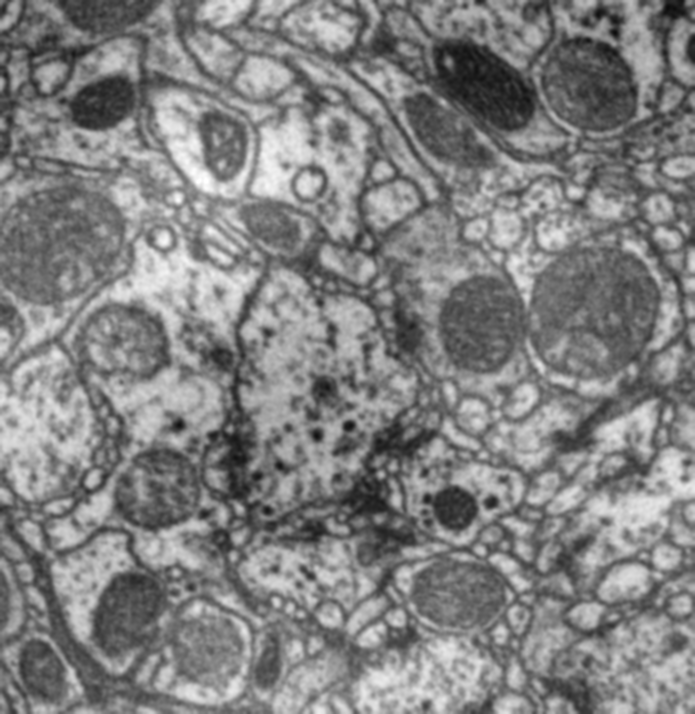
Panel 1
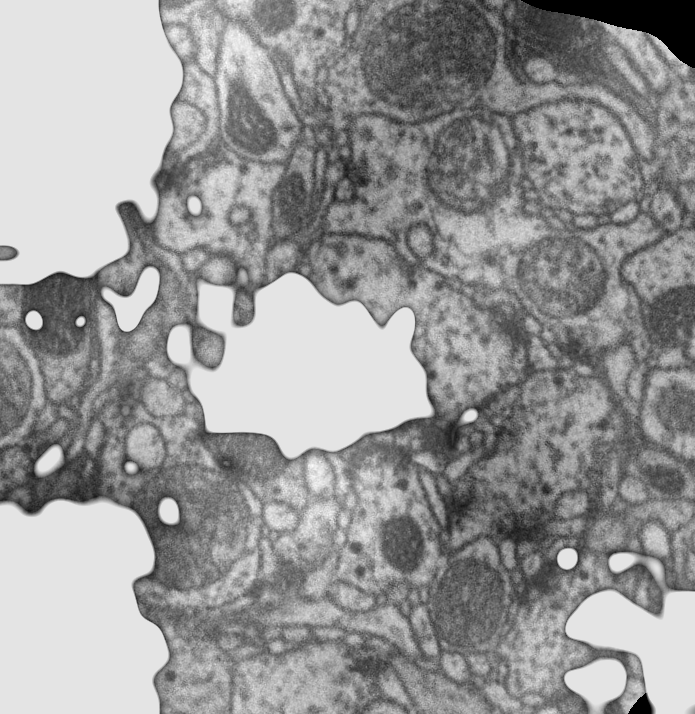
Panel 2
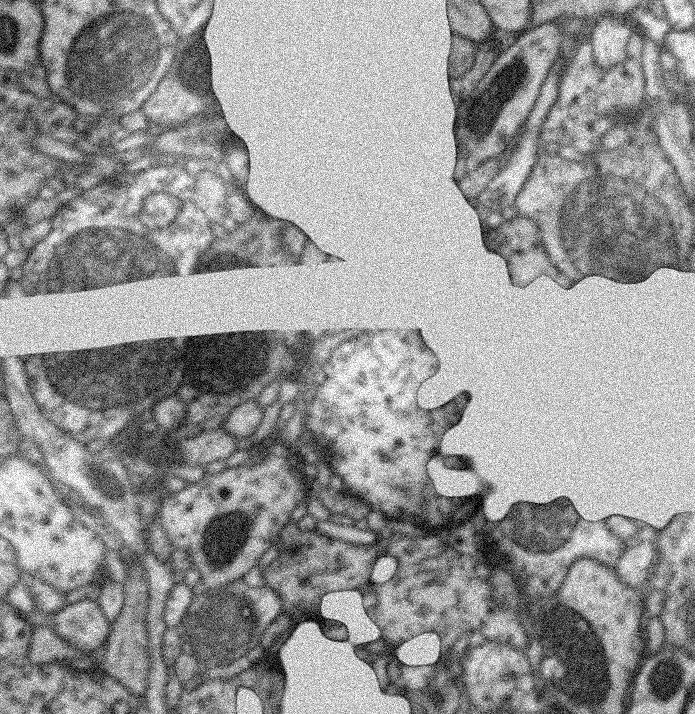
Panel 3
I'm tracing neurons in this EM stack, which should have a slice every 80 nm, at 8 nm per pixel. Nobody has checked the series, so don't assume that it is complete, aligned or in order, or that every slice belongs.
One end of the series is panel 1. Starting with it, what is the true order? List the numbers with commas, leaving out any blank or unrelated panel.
1, 2, 3

